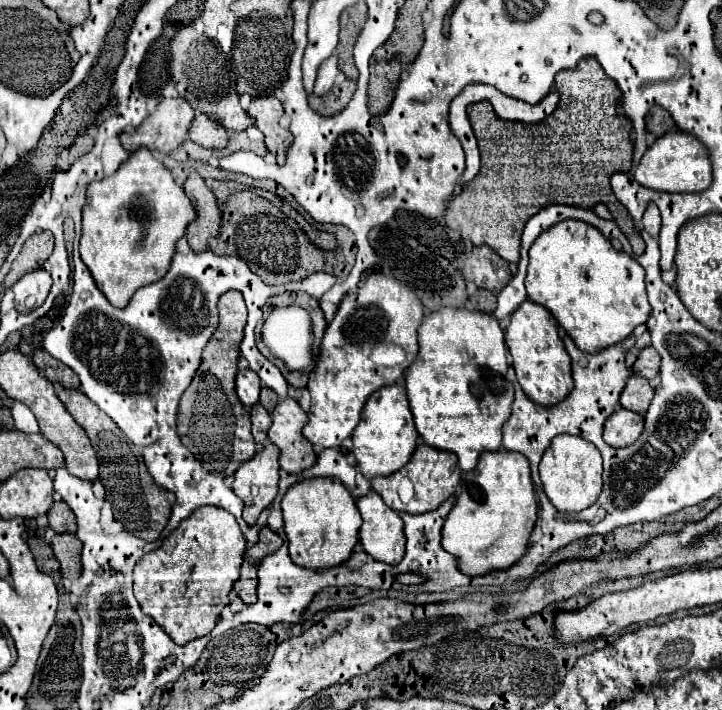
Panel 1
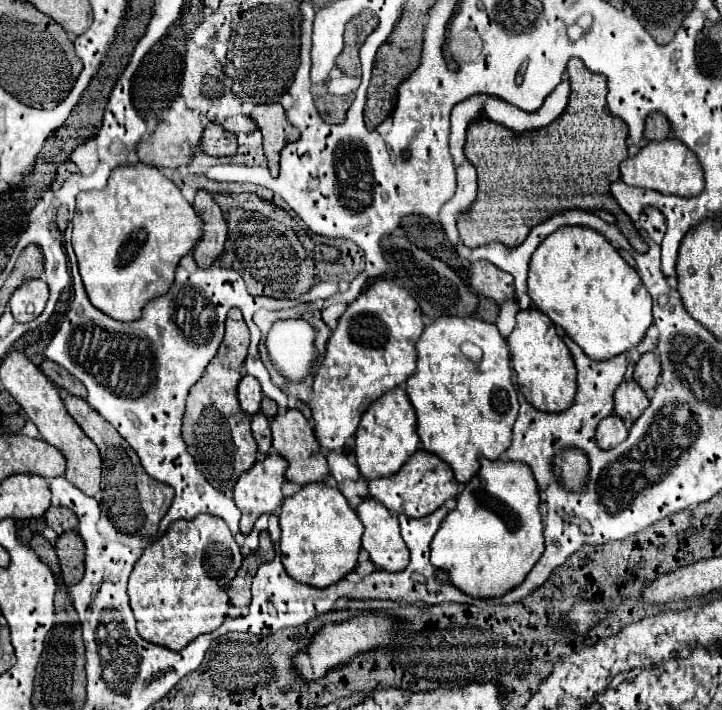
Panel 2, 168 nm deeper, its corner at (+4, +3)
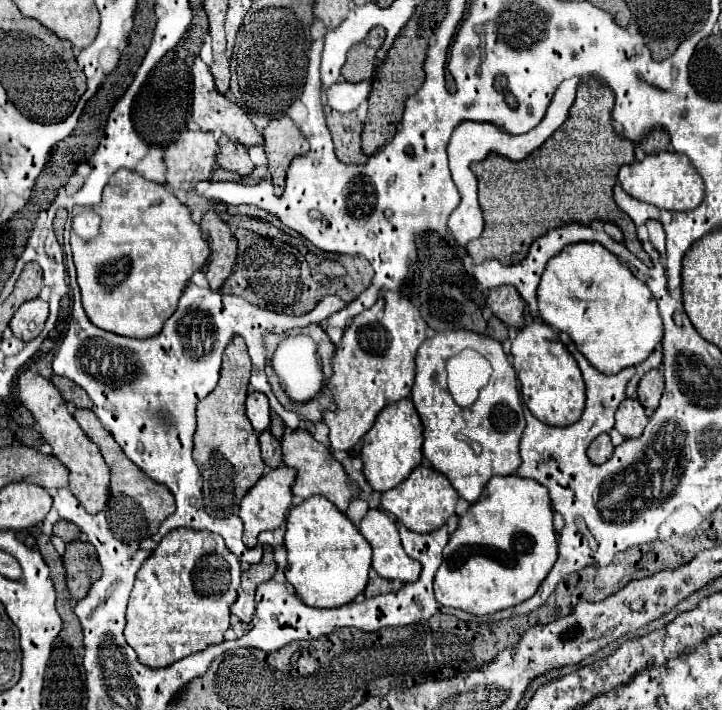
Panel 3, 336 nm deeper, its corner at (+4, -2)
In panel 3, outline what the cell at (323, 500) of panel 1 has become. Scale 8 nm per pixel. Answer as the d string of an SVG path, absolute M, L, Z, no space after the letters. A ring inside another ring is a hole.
M316 495L290 509L284 547L288 551L288 565L284 571L286 579L306 605L334 609L352 603L364 593L372 563L372 547L352 521L328 499Z

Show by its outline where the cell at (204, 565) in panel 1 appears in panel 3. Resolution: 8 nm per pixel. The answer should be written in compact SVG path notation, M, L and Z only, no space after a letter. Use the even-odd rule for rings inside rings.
M192 529L170 531L136 575L126 613L126 643L150 669L168 667L204 647L222 643L238 585L240 561L224 547L220 535Z

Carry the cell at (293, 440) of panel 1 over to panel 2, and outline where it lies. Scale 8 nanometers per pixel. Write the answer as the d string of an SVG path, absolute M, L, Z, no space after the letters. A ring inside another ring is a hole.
M288 408L282 414L276 414L272 418L272 448L288 460L288 470L286 470L286 480L296 482L300 486L310 484L310 482L322 482L328 476L328 464L326 456L322 454L320 444L314 438L312 428L308 426L308 420L298 408Z

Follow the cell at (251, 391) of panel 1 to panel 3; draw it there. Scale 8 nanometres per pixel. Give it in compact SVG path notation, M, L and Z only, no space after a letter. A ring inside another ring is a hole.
M248 393L246 399L246 415L252 423L252 427L256 429L256 433L262 433L270 427L270 405L268 405L268 397L264 397L262 393Z

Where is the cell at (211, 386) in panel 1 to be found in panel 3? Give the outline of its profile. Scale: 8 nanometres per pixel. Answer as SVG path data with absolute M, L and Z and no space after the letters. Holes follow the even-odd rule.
M234 337L224 351L222 371L218 387L198 403L196 419L198 429L194 435L194 461L204 479L202 495L204 509L212 517L238 515L240 501L264 475L264 461L260 459L258 433L246 417L246 395L250 379L250 355L246 343L240 337Z

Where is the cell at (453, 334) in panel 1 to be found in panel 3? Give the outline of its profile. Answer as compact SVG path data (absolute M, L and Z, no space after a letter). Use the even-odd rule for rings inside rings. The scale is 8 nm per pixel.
M464 329L442 331L436 333L432 339L426 339L416 355L416 383L412 387L412 401L424 425L424 447L422 447L424 457L436 471L440 471L450 479L452 487L468 503L474 503L480 497L488 479L492 479L494 475L514 475L516 469L520 467L518 445L526 421L520 403L516 371L496 339ZM466 347L480 351L490 361L494 375L490 383L480 391L478 401L472 407L462 409L456 405L446 387L444 365L452 355L460 353ZM456 435L462 435L466 441L458 441ZM468 441L478 441L482 445L482 453L474 455Z

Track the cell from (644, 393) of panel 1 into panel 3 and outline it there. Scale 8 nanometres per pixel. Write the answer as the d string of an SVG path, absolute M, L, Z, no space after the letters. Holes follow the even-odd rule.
M624 399L616 411L616 431L626 437L640 437L644 427L648 425L646 409L640 405L638 399Z

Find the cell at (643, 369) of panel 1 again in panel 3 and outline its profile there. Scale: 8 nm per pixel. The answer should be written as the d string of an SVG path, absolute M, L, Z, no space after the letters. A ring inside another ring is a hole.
M648 371L642 379L640 379L640 385L638 385L638 401L648 409L648 411L654 411L660 403L660 397L662 397L662 391L664 391L664 377L660 371Z

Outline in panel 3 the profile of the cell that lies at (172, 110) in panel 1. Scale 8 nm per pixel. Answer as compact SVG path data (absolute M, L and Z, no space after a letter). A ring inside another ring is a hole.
M182 131L180 139L164 149L168 185L176 189L194 189L200 181L210 181L216 169L218 141L214 133Z

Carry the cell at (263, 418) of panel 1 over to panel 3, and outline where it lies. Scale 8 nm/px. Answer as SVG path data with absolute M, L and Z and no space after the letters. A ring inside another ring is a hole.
M270 431L260 433L260 445L262 445L262 459L270 469L276 469L282 465L282 447L276 437L272 437Z

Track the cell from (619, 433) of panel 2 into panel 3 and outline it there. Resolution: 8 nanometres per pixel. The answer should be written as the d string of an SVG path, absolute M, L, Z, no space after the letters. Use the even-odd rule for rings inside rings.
M602 433L602 435L598 435L598 437L590 443L590 447L588 447L588 457L590 457L590 461L592 461L594 465L602 465L604 461L608 461L608 457L612 455L612 451L614 451L614 445L612 445L610 437L608 437L606 433Z

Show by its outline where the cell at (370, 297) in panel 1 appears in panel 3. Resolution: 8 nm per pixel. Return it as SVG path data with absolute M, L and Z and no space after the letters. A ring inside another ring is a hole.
M386 291L382 297L366 311L354 317L352 325L346 327L342 343L336 347L332 367L334 375L328 381L330 395L334 397L338 411L324 411L324 423L330 427L330 447L334 451L348 451L352 449L374 425L378 411L398 399L410 395L414 383L414 357L420 343L426 339L426 321L420 317L420 311L400 295L398 291Z

